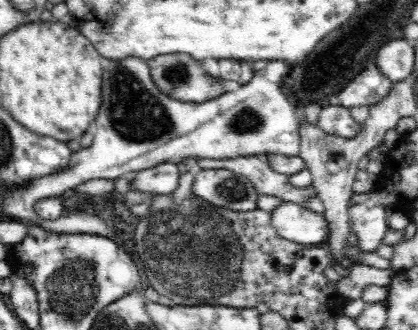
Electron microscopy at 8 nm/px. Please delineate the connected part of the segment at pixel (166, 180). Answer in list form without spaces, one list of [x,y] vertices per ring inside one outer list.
[[[158,164],[131,175],[130,190],[138,189],[152,194],[169,195],[176,190],[180,174],[176,164]]]

